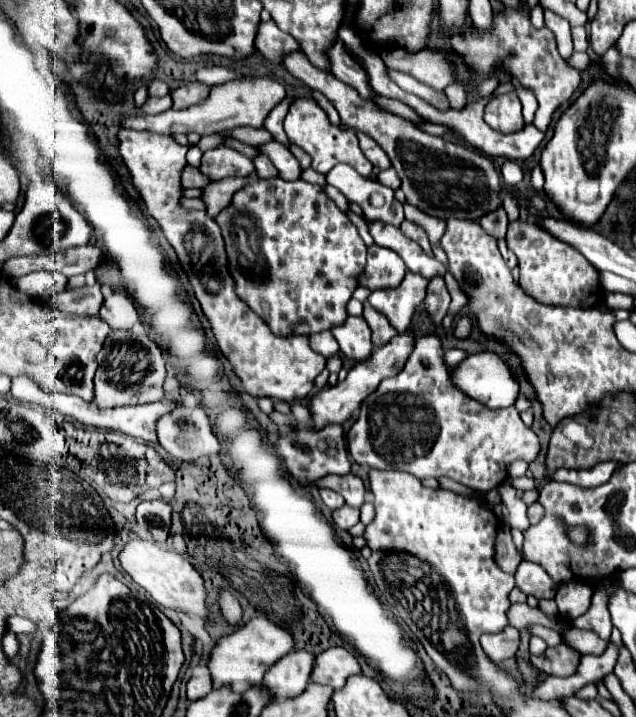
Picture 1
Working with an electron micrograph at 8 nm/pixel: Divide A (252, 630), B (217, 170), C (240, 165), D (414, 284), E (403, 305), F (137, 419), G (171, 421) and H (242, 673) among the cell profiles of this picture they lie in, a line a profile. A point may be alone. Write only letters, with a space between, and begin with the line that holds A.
A H
B C
D E
F
G

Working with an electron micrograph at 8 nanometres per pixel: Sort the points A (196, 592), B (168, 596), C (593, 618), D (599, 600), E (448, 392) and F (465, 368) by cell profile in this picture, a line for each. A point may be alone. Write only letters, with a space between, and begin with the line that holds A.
A B
C D
E
F

